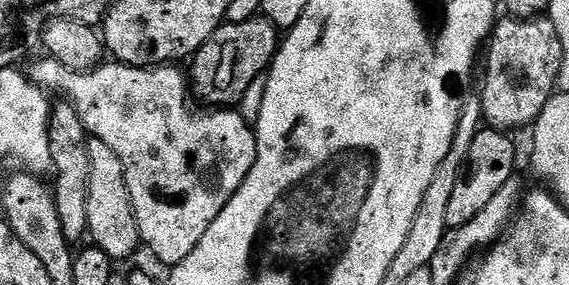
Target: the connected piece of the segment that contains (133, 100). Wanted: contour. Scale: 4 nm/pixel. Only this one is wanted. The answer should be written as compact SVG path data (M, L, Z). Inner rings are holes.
M51 56L43 57L33 64L32 72L30 71L31 80L45 91L53 92L52 90L57 90L60 96L71 102L72 107L78 112L82 124L88 129L89 135L94 138L100 138L102 144L110 144L110 148L114 148L114 153L117 154L118 160L122 160L122 168L126 172L126 188L130 192L132 211L140 229L141 243L146 247L146 250L148 246L149 252L165 268L174 267L182 260L186 260L186 256L190 256L190 252L194 252L194 248L198 248L198 240L202 240L202 236L206 236L210 224L214 224L214 220L218 220L218 212L222 212L222 208L226 208L226 204L230 204L230 200L238 192L238 188L242 188L250 168L254 168L254 160L256 159L255 129L244 119L243 114L232 108L199 108L200 110L195 110L187 102L187 98L190 98L189 75L185 71L183 74L179 65L128 66L125 62L108 60L97 66L95 70L71 70L62 66L57 58Z

